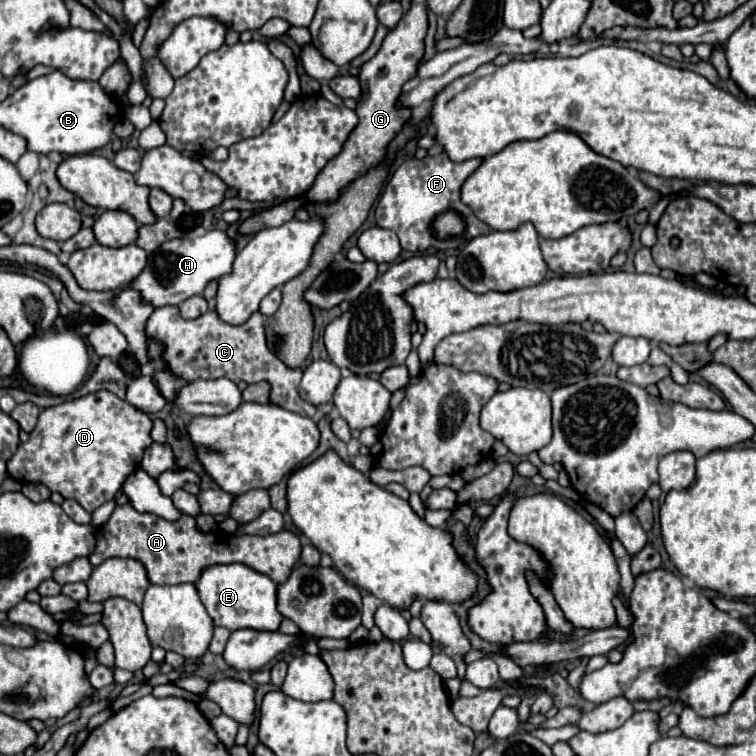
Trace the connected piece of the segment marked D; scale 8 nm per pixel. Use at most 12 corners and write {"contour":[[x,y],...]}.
{"contour":[[98,391],[40,413],[14,479],[114,499],[152,419]]}

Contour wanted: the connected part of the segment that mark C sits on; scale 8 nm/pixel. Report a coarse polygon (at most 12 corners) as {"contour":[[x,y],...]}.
{"contour":[[158,307],[146,337],[180,379],[268,381],[304,417],[302,371],[266,347],[262,313],[224,325]]}

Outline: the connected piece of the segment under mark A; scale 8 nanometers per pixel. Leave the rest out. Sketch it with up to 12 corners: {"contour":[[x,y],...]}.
{"contour":[[116,507],[88,557],[130,557],[152,585],[196,583],[216,563],[244,563],[284,583],[300,539],[202,533]]}

